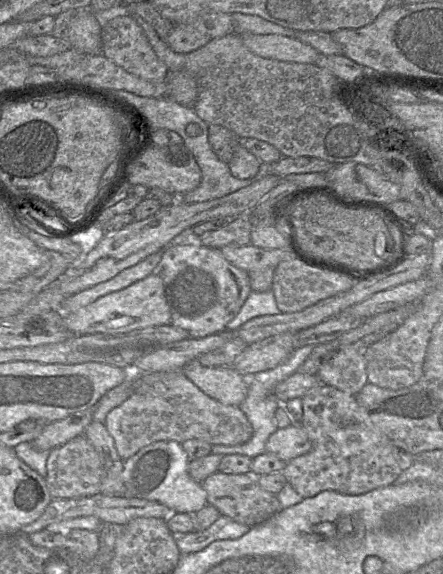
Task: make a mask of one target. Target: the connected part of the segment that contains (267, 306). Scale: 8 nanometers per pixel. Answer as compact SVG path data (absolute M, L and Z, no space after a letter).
M272 290L266 292L251 291L239 313L227 324L226 329L233 331L255 317L279 313L281 312Z

